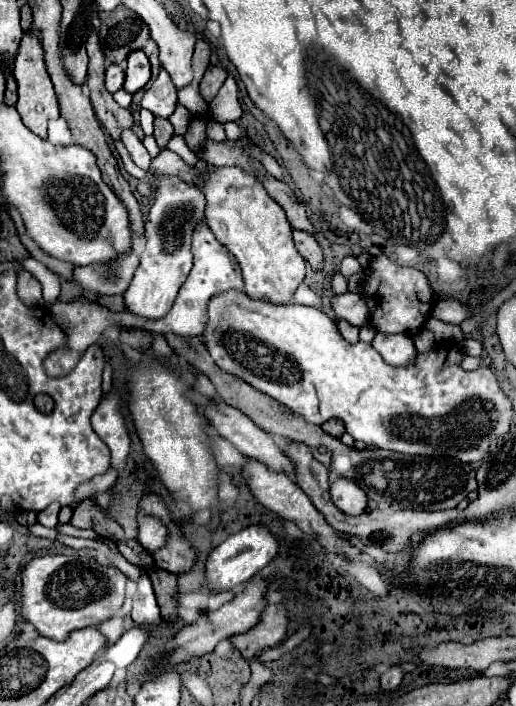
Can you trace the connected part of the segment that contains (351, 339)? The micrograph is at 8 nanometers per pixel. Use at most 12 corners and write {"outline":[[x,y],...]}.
{"outline":[[339,321],[337,329],[347,343],[359,341],[359,329]]}

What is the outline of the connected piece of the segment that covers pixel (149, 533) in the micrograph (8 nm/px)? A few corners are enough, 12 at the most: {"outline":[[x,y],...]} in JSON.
{"outline":[[139,519],[137,541],[149,553],[167,541],[159,519]]}

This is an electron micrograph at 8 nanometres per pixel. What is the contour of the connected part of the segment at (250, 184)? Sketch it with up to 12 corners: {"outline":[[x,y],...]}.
{"outline":[[239,167],[203,173],[205,221],[251,299],[305,277],[285,211]]}

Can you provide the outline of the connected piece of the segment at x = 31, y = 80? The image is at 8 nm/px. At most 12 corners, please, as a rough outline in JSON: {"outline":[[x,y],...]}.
{"outline":[[37,31],[23,35],[13,63],[23,123],[47,137],[59,117]]}

